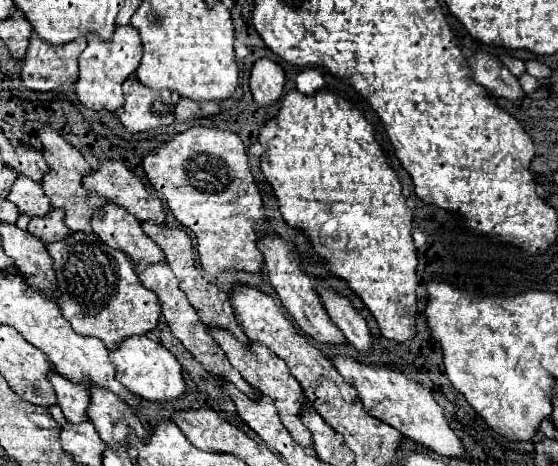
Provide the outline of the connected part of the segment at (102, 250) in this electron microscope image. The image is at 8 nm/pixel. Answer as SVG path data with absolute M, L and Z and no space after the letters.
M81 232L71 234L67 240L49 244L47 252L53 258L57 286L63 292L57 304L77 334L97 336L111 350L123 340L137 334L147 334L157 326L161 316L157 296L141 286L141 280L135 274L127 254L101 244L95 234Z

